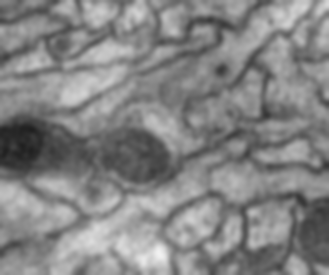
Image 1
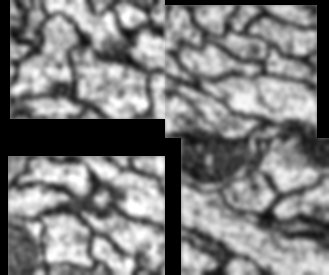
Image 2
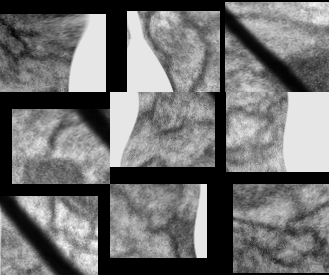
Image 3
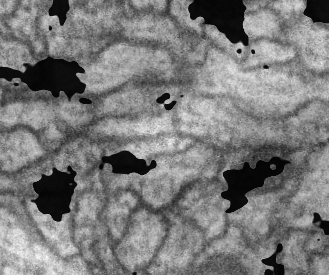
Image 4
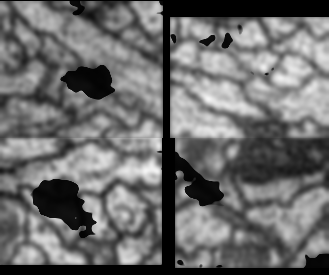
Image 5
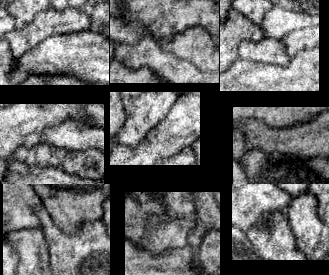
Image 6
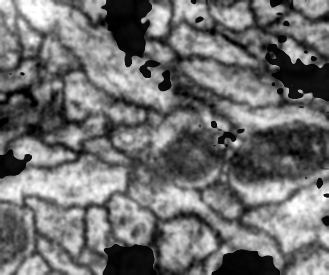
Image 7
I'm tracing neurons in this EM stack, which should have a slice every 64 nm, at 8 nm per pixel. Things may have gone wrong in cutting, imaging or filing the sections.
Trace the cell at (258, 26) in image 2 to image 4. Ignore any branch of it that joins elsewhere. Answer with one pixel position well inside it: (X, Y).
(318, 49)

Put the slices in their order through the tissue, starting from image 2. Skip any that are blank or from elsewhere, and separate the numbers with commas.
2, 1, 7, 5, 3, 6, 4

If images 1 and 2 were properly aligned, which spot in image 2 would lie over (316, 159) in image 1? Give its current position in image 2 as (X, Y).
(19, 177)

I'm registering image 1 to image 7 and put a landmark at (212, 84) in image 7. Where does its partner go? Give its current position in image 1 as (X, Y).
(116, 84)

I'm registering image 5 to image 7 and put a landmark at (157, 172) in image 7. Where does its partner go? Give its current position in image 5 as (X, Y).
(154, 161)

